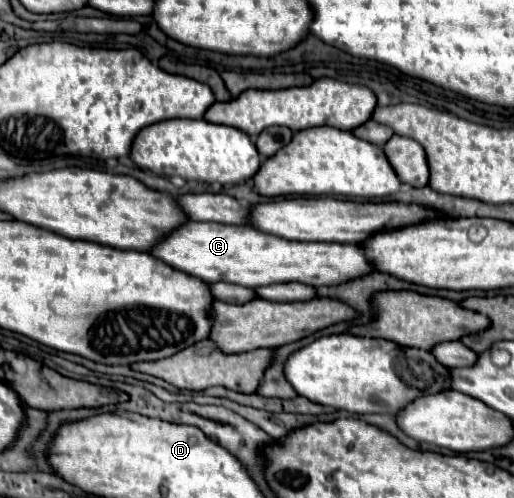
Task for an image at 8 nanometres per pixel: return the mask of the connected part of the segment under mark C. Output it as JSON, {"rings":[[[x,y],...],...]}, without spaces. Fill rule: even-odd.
{"rings":[[[189,221],[187,225],[173,231],[167,239],[153,247],[151,255],[207,283],[225,281],[243,287],[263,287],[291,281],[311,287],[331,287],[375,273],[367,261],[363,263],[363,253],[359,253],[359,249],[349,243],[287,241],[283,237],[279,239],[259,233],[259,229],[247,225],[219,225],[199,221]]]}

